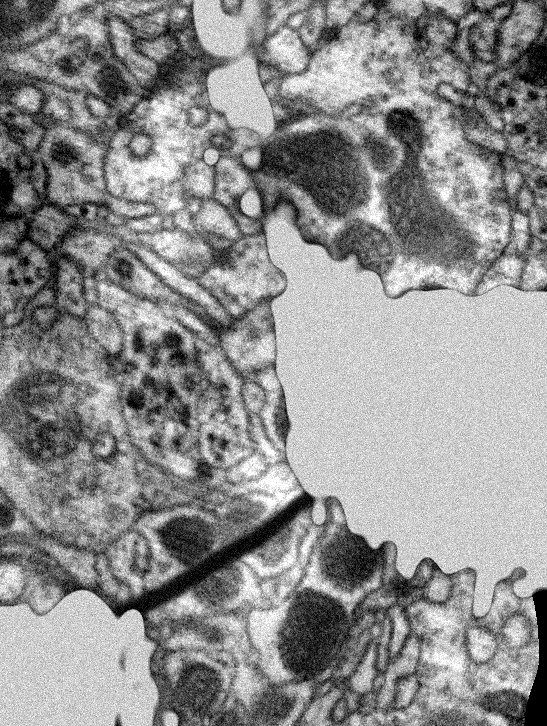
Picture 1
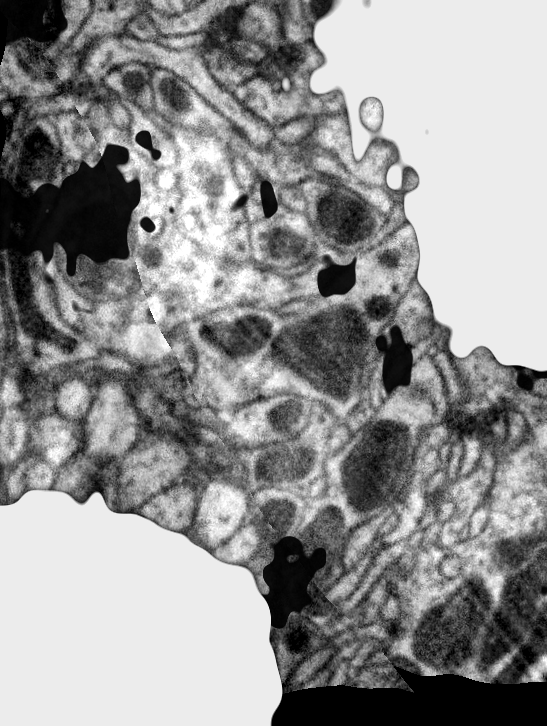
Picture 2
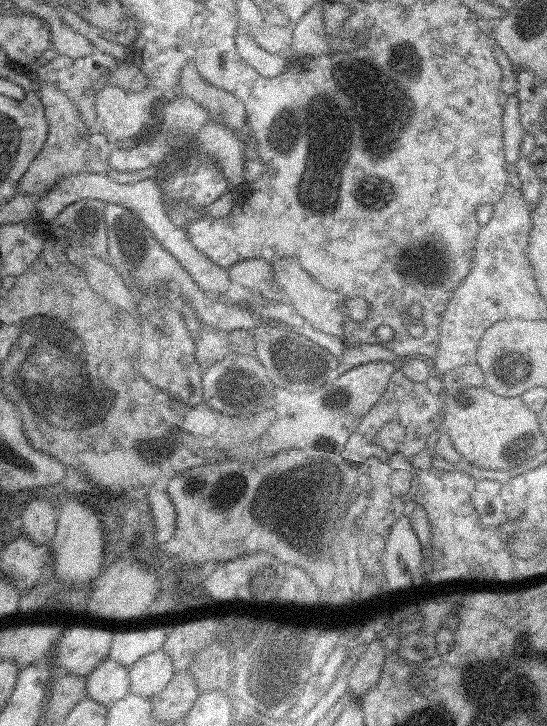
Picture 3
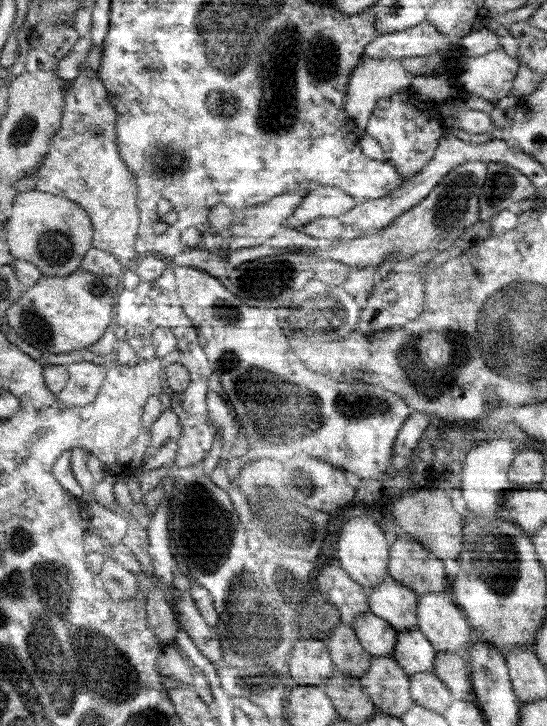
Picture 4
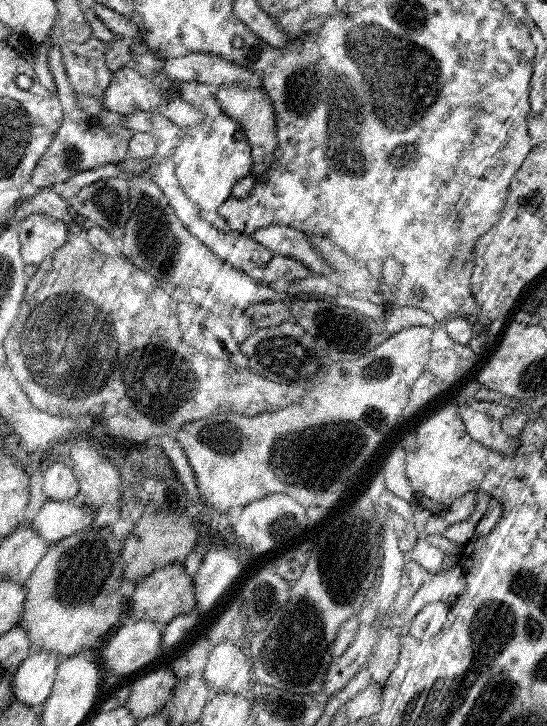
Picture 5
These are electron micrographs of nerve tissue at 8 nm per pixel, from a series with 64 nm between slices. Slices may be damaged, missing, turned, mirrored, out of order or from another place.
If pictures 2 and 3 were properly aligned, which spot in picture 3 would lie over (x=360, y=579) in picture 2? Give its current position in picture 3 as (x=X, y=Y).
(x=326, y=683)

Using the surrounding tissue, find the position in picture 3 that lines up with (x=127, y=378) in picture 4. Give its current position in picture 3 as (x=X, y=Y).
(x=448, y=492)

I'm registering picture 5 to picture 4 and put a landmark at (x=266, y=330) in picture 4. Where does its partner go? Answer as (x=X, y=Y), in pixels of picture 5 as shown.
(x=338, y=382)

